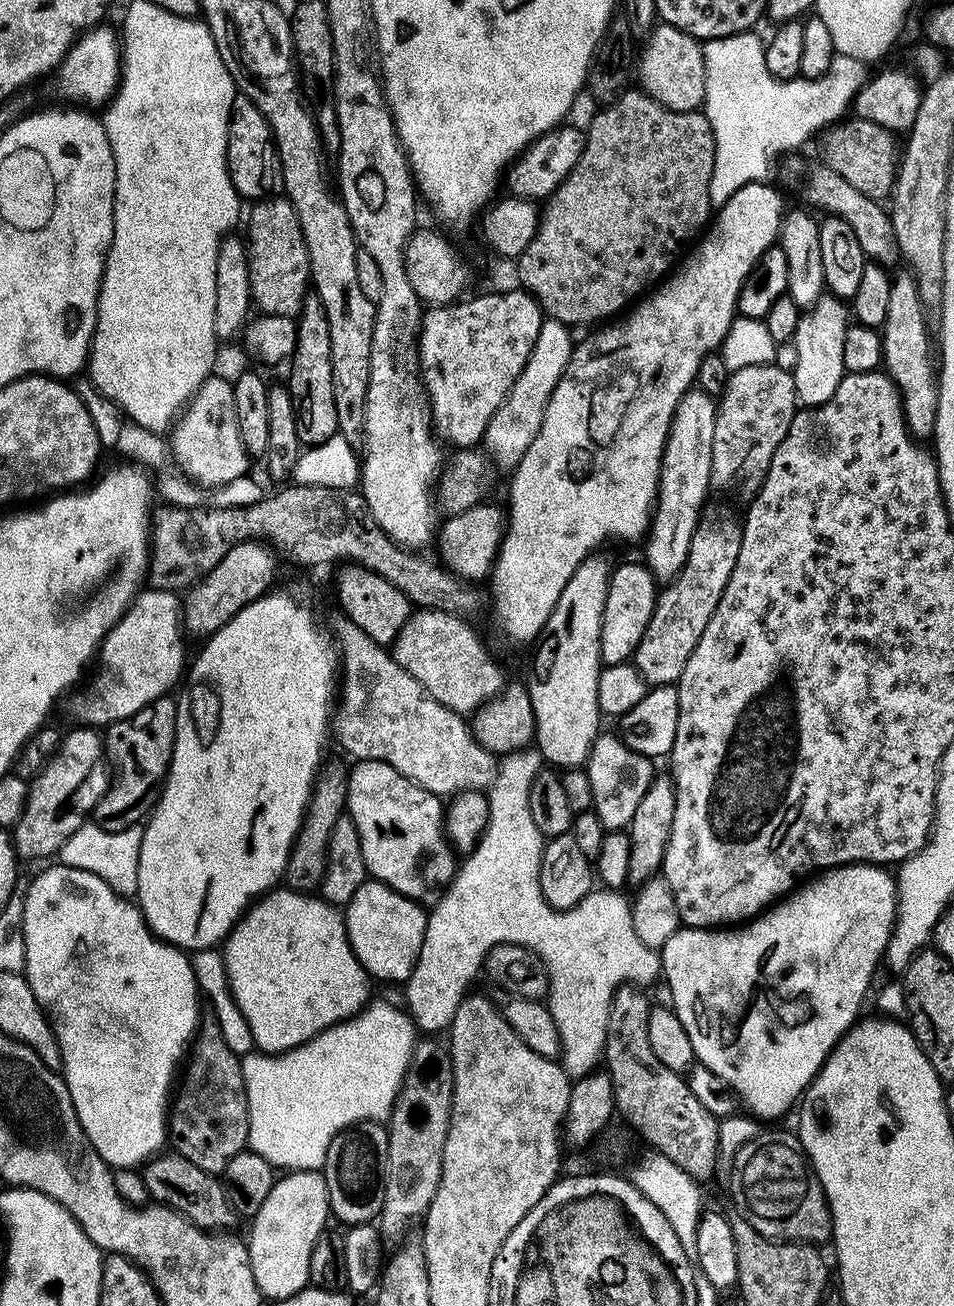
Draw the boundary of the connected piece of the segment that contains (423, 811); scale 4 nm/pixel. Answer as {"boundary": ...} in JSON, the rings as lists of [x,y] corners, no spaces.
{"boundary":[[[361,760],[353,765],[347,773],[346,812],[361,839],[367,875],[417,902],[439,897],[458,867],[457,853],[444,834],[446,808],[441,797],[419,788],[381,760]]]}

